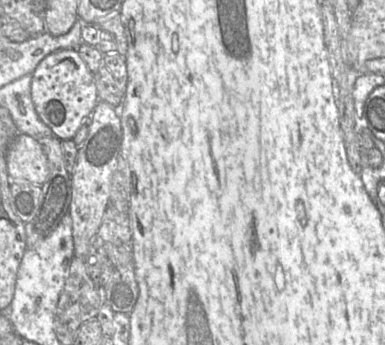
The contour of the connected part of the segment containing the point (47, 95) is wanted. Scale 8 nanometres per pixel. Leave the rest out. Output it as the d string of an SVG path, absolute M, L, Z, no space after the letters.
M63 49L47 55L32 73L31 98L39 119L61 141L73 139L83 119L92 114L99 101L93 73L76 49Z

